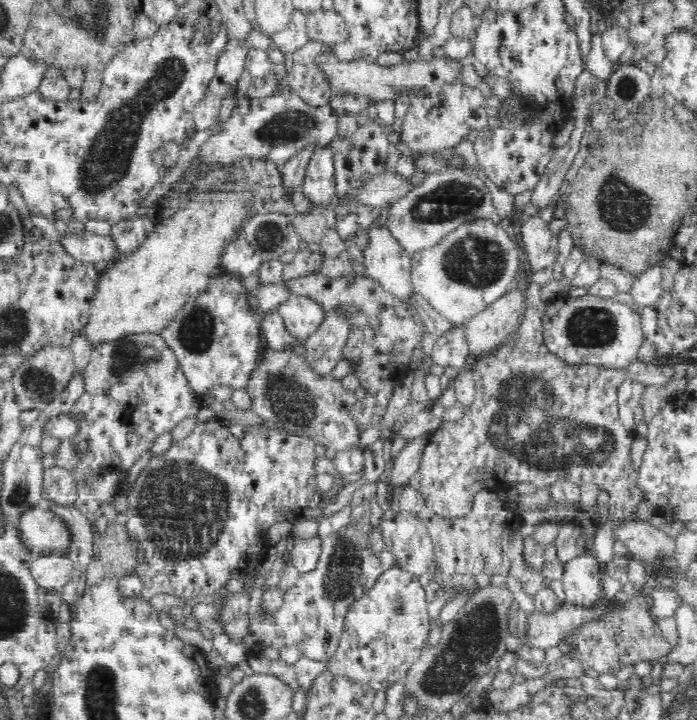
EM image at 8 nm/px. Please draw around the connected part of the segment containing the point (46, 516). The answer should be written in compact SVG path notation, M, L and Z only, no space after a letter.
M34 505L16 520L18 539L35 554L64 554L70 548L70 530L50 507Z

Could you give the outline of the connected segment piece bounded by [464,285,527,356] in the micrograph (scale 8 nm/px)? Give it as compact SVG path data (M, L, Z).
M517 286L508 289L480 313L465 322L469 351L477 356L490 353L505 341L521 321L527 308L524 294Z

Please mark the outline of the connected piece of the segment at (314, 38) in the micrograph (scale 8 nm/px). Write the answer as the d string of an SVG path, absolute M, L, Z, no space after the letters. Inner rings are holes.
M322 9L304 15L306 33L310 41L323 46L336 46L348 38L344 18L333 9Z

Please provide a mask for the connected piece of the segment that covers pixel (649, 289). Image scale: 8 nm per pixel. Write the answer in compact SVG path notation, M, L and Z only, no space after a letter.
M662 263L640 272L633 285L627 300L637 306L649 307L659 302L665 295L662 288Z

